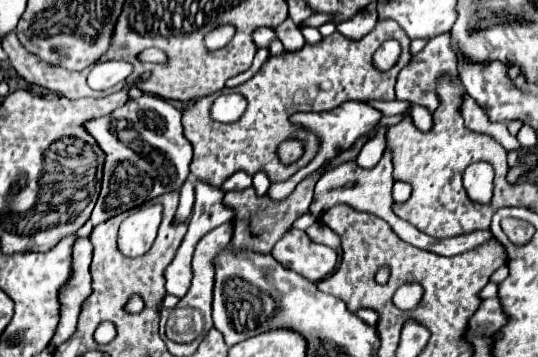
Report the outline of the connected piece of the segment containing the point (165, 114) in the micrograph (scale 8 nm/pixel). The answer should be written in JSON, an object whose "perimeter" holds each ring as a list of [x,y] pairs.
{"perimeter":[[[144,94],[136,100],[128,100],[122,108],[114,110],[114,114],[86,122],[86,130],[94,134],[96,142],[106,152],[102,190],[90,216],[94,226],[132,210],[132,204],[138,208],[160,194],[178,192],[182,188],[190,174],[192,146],[182,134],[180,116],[180,110],[168,100]]]}

